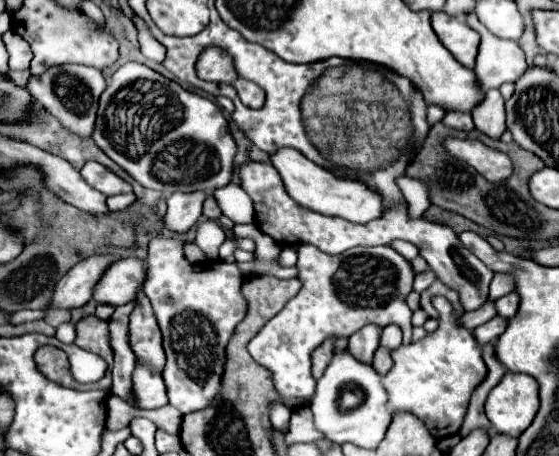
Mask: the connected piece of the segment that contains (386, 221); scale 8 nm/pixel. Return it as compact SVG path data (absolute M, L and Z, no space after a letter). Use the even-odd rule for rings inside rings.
M413 155L401 157L395 165L389 165L387 169L377 169L375 173L355 173L357 179L363 181L371 191L385 191L383 217L373 219L365 224L351 223L341 217L327 217L317 211L311 211L307 207L301 207L285 193L279 173L275 171L275 167L271 163L247 161L239 169L239 177L241 177L241 187L251 195L251 199L255 203L259 229L263 233L267 233L279 245L311 243L329 255L339 255L339 253L343 253L351 247L357 247L357 245L389 245L391 241L397 241L397 239L411 241L413 245L419 247L421 257L429 263L429 267L435 271L439 281L443 281L447 287L451 287L459 293L459 301L461 301L463 309L475 311L489 299L489 283L493 279L493 271L487 269L487 265L481 259L477 259L469 249L463 247L457 233L449 225L431 221L427 217L411 217L409 215L407 201L405 201L399 185L395 183L395 179L405 175L405 169L411 159L413 159Z

